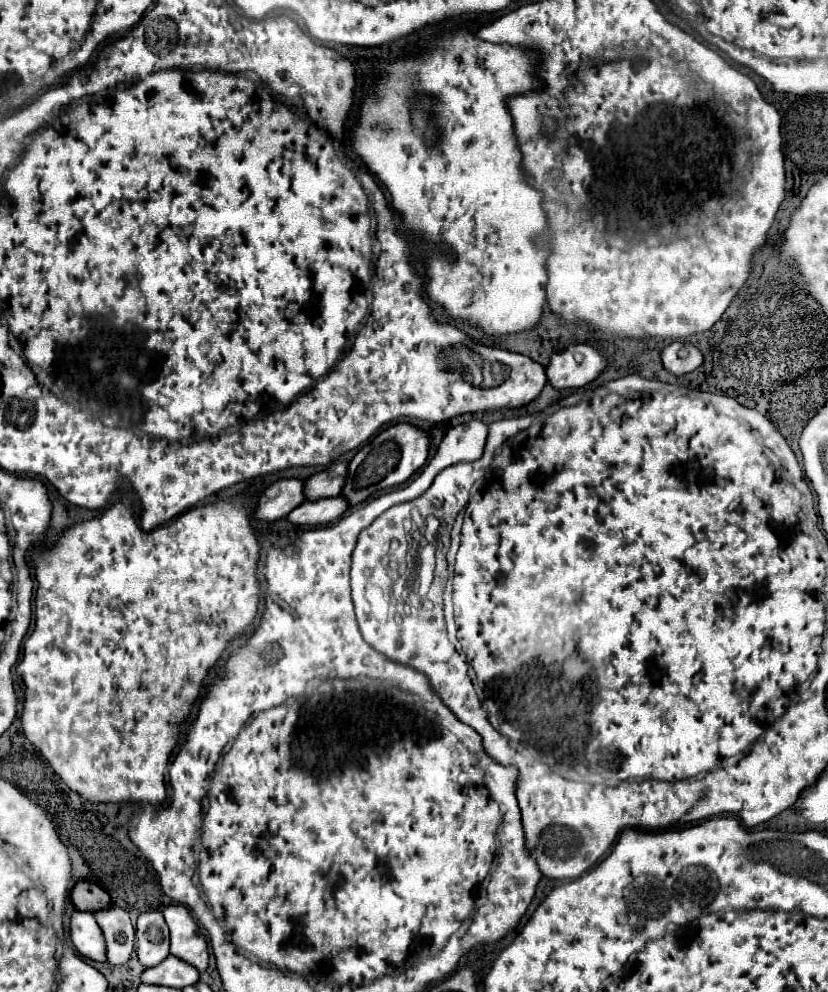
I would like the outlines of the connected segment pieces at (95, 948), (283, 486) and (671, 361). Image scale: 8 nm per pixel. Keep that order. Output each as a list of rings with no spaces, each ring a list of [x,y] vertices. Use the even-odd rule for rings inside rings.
[[[82,911],[72,913],[70,939],[82,957],[88,957],[88,959],[100,961],[100,963],[108,961],[104,933],[102,933],[100,925],[96,925],[96,919],[92,913],[82,913]]]
[[[280,479],[262,493],[256,517],[262,521],[274,521],[286,517],[300,503],[304,503],[304,481]]]
[[[674,341],[668,347],[664,347],[664,367],[674,375],[684,375],[702,363],[702,353],[698,347],[682,341]]]

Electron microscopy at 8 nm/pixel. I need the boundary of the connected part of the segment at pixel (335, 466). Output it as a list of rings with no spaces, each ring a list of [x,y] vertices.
[[[332,463],[328,469],[306,479],[306,499],[322,499],[340,495],[348,473],[348,463]]]

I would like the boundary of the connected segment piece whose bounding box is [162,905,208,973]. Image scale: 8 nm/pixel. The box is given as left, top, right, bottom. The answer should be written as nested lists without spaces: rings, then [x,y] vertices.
[[[168,905],[164,919],[170,927],[170,955],[194,965],[200,973],[208,967],[208,943],[184,905]]]

